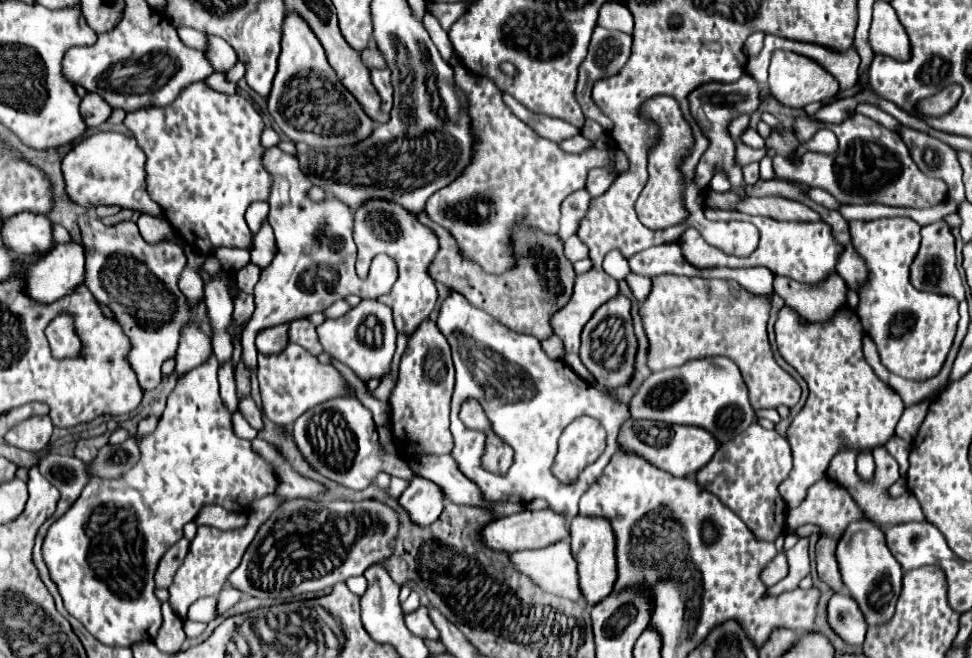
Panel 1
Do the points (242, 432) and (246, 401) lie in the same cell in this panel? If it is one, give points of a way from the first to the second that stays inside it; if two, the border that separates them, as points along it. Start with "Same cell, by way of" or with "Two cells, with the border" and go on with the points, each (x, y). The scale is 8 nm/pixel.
Two cells, with the border (238, 411), (241, 411), (247, 422), (258, 431)

